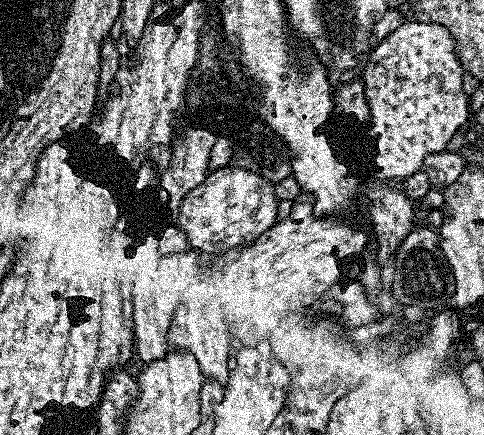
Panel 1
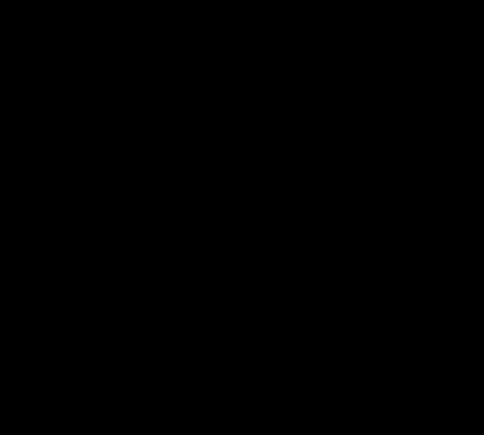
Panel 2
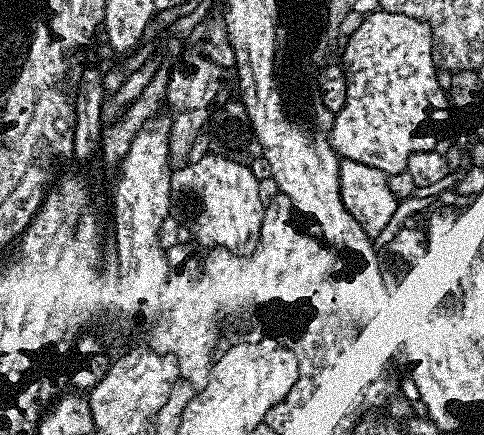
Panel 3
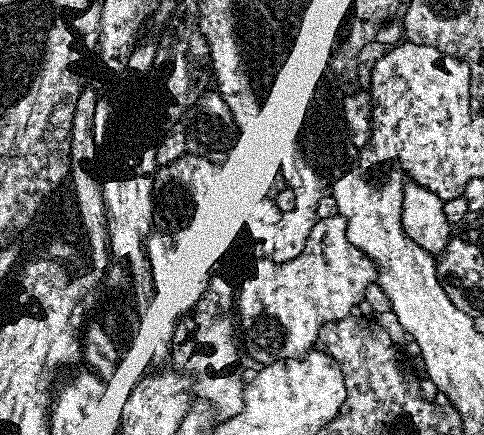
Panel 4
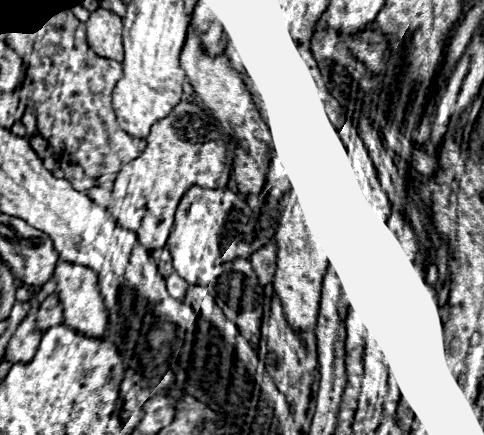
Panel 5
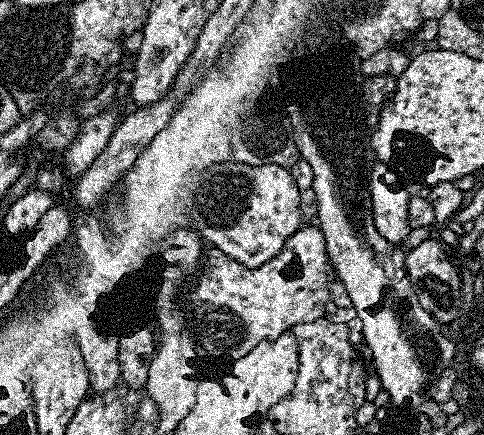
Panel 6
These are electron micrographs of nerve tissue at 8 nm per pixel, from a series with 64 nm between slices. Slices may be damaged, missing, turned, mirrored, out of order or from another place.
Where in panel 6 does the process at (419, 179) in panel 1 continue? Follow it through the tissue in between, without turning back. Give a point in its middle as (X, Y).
(422, 212)

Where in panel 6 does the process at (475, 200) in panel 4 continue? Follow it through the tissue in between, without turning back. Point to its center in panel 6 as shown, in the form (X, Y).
(445, 198)

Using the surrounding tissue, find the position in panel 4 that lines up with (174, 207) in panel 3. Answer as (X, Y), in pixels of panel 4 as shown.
(161, 217)

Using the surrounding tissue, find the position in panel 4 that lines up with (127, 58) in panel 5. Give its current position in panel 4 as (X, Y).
(311, 434)

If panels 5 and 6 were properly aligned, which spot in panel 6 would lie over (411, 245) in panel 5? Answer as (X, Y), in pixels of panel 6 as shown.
(133, 114)

